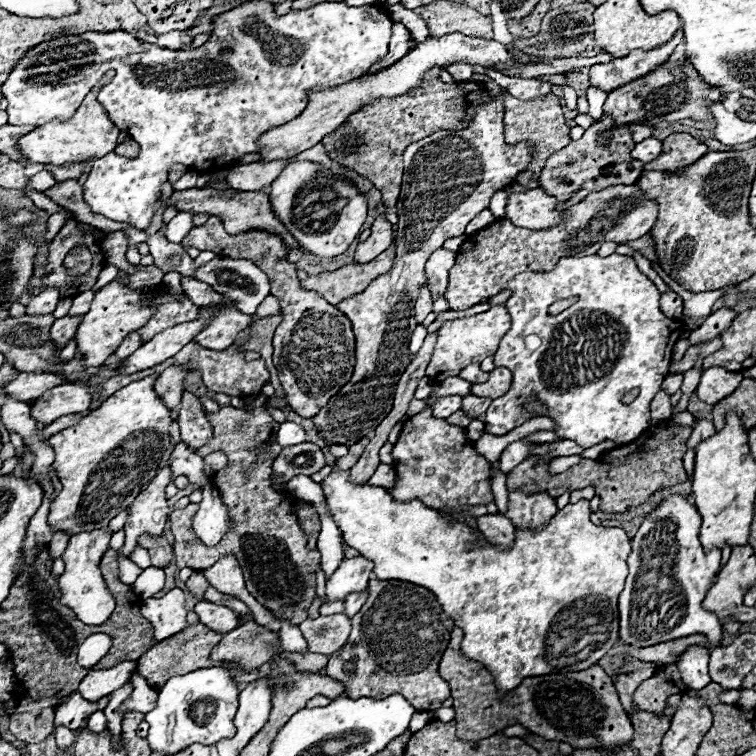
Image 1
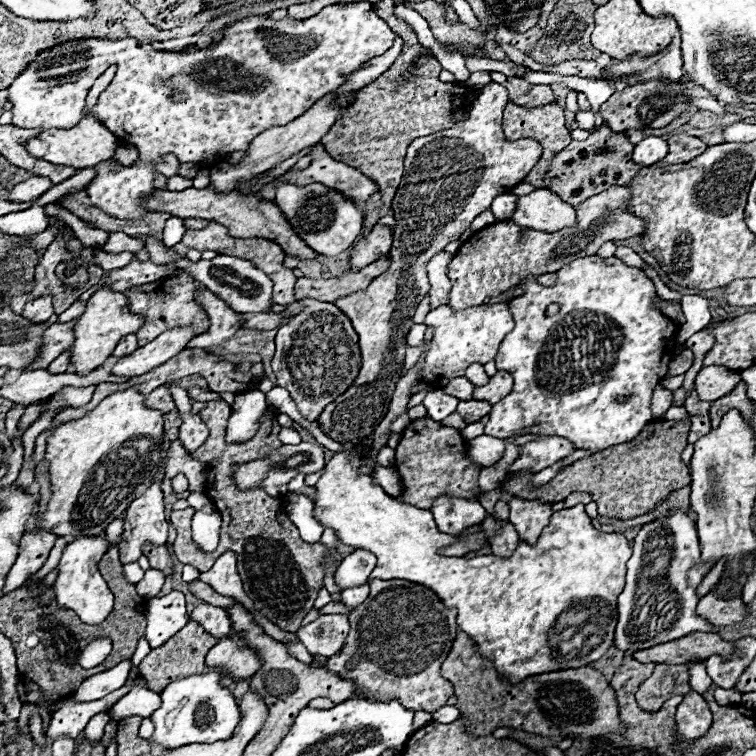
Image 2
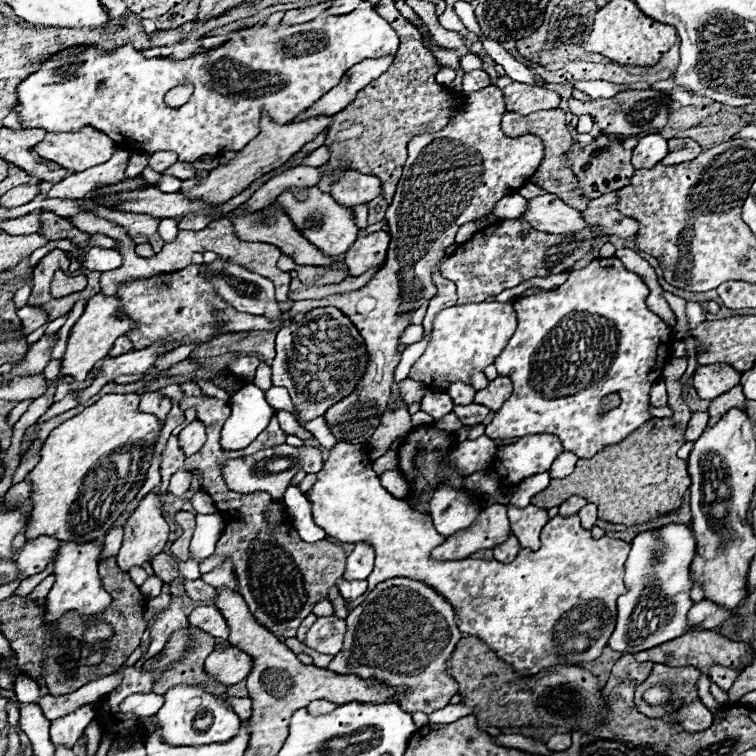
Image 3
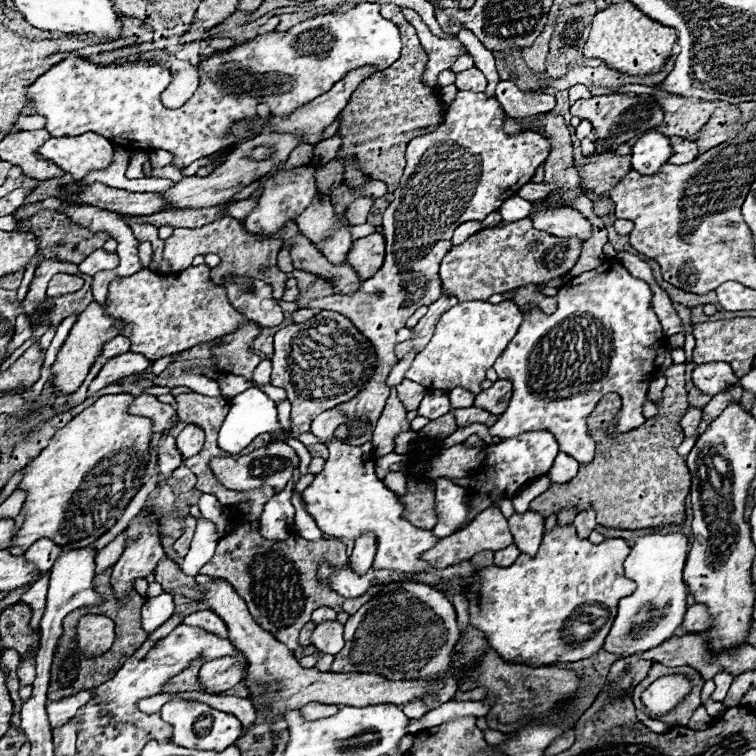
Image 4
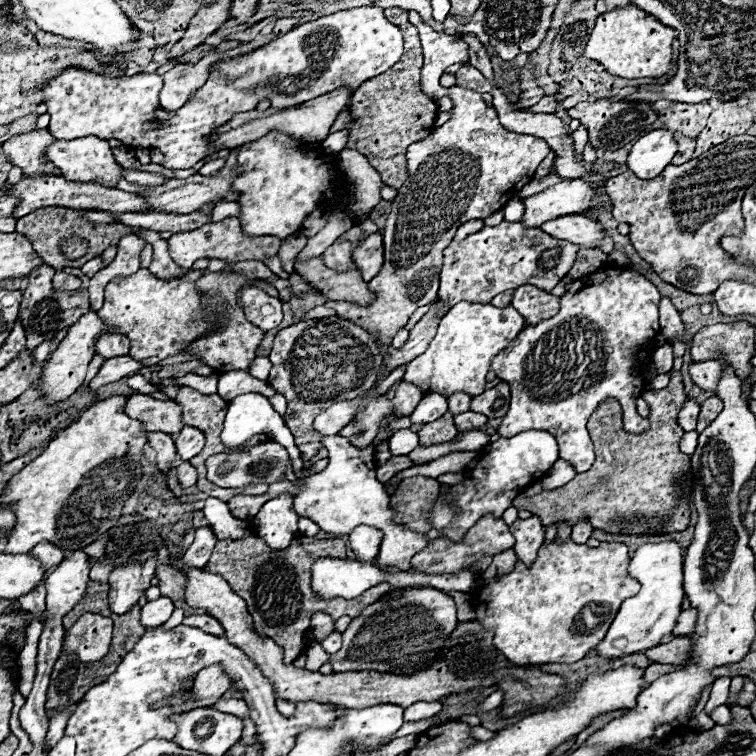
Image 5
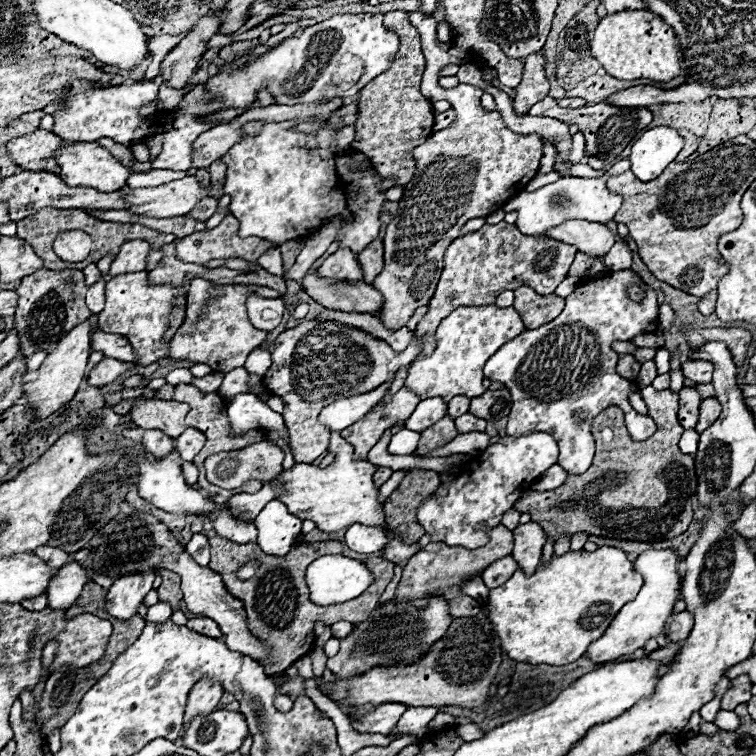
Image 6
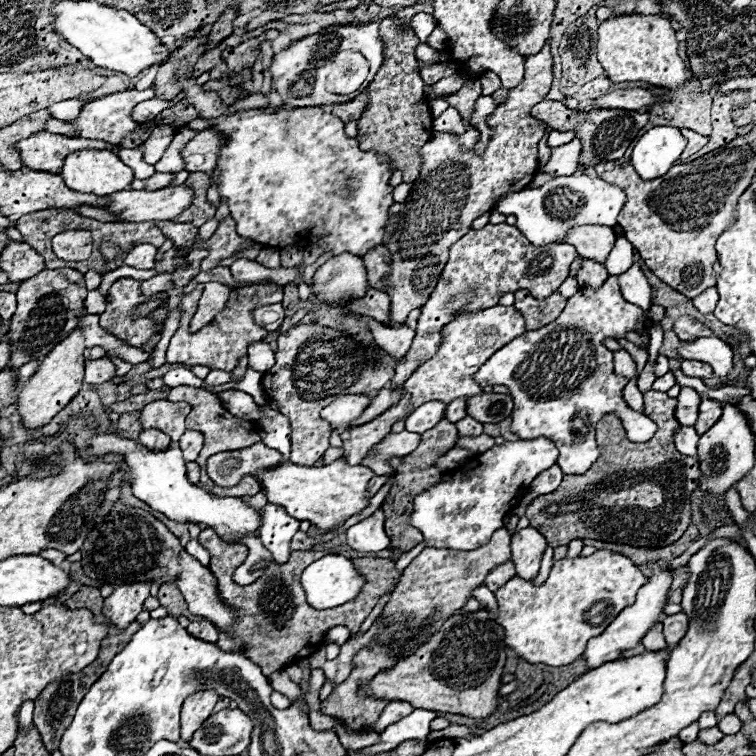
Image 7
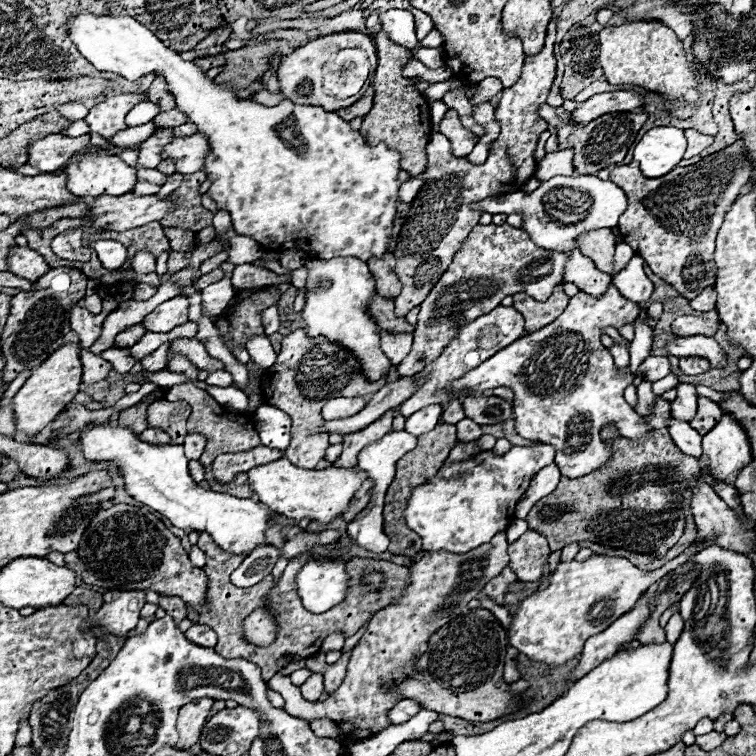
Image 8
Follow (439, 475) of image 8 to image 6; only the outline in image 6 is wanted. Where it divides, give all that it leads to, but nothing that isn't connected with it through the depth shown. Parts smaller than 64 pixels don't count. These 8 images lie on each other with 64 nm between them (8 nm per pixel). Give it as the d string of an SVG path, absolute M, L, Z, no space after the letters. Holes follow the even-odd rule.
M536 432L520 438L506 436L468 462L452 482L440 484L436 492L420 504L416 522L426 530L432 542L464 546L470 550L480 548L488 542L488 530L500 524L504 512L508 512L532 482L556 464L556 460L558 444L550 434ZM478 524L484 524L484 528L478 530Z

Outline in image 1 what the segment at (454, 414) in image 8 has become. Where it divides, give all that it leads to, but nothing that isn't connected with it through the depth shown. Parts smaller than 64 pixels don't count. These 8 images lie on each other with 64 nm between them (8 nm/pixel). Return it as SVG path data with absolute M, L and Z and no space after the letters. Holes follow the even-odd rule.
M452 376L452 378L446 378L444 382L436 384L432 394L430 396L450 396L450 394L458 394L458 396L468 396L472 384L458 378L458 376Z

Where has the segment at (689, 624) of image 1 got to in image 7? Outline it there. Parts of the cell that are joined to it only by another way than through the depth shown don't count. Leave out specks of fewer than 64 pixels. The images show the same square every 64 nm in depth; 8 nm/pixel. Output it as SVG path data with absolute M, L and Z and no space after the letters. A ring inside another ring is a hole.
M648 562L644 566L646 570L652 572L648 584L644 584L636 596L636 602L628 608L624 608L616 620L598 636L598 638L592 638L588 640L588 646L584 650L584 660L586 660L586 668L592 670L604 662L610 662L610 660L616 660L618 656L622 656L622 652L626 650L632 650L636 644L640 644L640 640L644 638L644 634L658 622L658 618L662 616L662 610L664 610L664 604L666 604L666 592L672 584L672 572L666 570L664 566L660 564L654 564L654 562Z

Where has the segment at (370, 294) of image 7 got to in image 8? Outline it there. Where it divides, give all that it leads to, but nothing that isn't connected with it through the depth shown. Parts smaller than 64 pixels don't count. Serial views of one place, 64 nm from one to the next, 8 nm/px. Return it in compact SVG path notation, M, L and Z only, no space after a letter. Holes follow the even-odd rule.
M374 296L372 304L368 306L368 312L376 318L380 330L386 330L390 334L412 334L414 324L406 322L406 318L394 316L394 302L386 300L382 296Z

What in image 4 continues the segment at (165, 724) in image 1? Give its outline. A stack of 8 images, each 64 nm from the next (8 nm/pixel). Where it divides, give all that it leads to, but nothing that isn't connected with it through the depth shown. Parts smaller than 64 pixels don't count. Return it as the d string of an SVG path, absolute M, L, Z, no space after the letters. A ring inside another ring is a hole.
M174 696L168 704L162 706L162 720L172 724L172 728L174 728L172 742L180 744L184 748L200 748L200 750L212 748L216 752L222 752L224 748L228 748L228 744L234 744L242 736L242 724L236 716L218 712L202 702L182 700L178 696Z

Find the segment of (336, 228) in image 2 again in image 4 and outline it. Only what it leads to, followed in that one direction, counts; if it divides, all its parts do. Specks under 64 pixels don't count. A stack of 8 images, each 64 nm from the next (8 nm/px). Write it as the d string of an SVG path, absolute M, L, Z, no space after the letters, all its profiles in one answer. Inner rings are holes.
M316 196L312 204L296 218L300 232L314 244L318 244L324 238L326 230L330 230L336 222L336 212L328 196ZM340 228L334 232L332 238L328 238L322 246L322 254L332 262L332 264L344 264L346 256L350 252L352 238L350 238L350 228Z

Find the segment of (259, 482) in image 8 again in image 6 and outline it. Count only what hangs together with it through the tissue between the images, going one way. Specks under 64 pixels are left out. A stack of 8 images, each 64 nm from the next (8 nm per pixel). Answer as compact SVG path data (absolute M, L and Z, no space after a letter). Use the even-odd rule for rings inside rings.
M332 432L330 452L336 452L336 458L330 466L320 468L312 464L294 464L292 468L280 472L278 478L270 480L276 490L276 500L284 502L290 514L300 520L312 520L318 530L338 532L346 530L352 524L384 524L382 504L378 504L378 488L372 482L376 466L368 460L352 460L354 448L340 438L338 432Z

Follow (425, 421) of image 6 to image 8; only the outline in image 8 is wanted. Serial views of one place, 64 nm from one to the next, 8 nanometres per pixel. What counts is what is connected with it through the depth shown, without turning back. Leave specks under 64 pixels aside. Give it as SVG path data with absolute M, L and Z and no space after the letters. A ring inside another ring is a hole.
M432 404L432 406L426 406L418 412L414 412L408 420L406 420L406 430L412 432L414 436L420 436L428 430L432 430L438 422L440 422L440 416L442 416L442 406L440 404Z

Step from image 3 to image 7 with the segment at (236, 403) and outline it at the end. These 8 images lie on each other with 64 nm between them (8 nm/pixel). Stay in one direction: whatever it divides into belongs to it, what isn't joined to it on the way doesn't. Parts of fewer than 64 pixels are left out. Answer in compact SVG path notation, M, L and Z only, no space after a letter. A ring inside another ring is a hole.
M222 390L218 392L225 408L234 416L240 416L244 421L258 421L260 406L252 400L252 396L240 390Z

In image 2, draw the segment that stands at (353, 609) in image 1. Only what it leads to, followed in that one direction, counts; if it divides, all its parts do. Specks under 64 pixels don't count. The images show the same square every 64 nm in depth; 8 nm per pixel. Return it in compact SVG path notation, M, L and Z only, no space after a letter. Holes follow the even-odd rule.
M368 582L366 584L360 584L358 588L344 588L344 592L342 592L342 602L350 610L356 608L358 604L362 604L366 598L368 598Z

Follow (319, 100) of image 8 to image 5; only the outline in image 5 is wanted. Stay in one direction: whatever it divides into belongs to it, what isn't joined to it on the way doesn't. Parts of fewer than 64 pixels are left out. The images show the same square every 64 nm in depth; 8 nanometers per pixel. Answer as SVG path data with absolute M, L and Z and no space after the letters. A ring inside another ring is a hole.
M376 6L352 8L344 12L336 12L316 22L306 22L284 36L274 38L270 44L246 54L238 60L222 60L212 64L208 82L196 92L196 98L186 102L180 110L164 110L158 104L158 92L162 88L162 74L134 74L120 78L106 78L94 72L84 72L78 68L68 68L56 80L48 82L40 92L46 96L46 106L50 114L48 130L58 140L72 140L80 136L100 136L104 140L120 140L126 146L142 146L142 148L158 148L164 154L164 168L170 170L186 170L192 168L198 160L208 154L210 142L206 140L212 130L226 124L234 114L254 110L262 98L268 98L274 108L290 108L296 104L304 104L322 96L324 92L332 92L340 86L348 86L352 92L364 82L382 72L386 72L396 60L402 56L402 32L384 18L384 10Z

